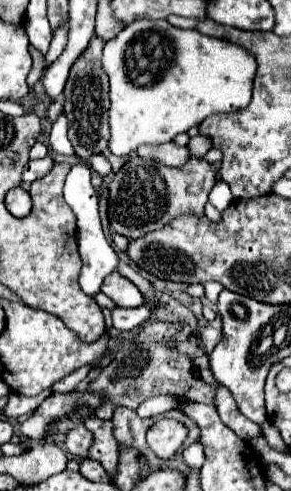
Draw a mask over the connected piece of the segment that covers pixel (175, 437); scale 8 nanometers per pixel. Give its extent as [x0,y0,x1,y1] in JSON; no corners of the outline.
[147,418,187,459]

